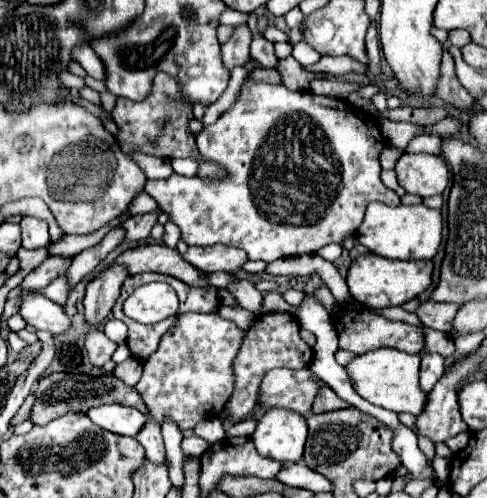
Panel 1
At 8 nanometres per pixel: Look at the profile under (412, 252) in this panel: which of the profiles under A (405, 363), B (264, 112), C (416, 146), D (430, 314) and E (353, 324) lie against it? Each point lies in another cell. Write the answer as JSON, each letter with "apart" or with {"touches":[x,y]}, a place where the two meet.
{"A":"apart","B":{"touches":[366,208]},"C":"apart","D":"apart","E":"apart"}

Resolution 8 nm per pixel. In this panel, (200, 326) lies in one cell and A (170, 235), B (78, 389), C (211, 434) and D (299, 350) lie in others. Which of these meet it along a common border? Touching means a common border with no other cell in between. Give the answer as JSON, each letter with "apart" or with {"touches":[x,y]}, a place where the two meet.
{"A":"apart","B":{"touches":[142,399]},"C":{"touches":[203,419]},"D":{"touches":[234,371]}}

